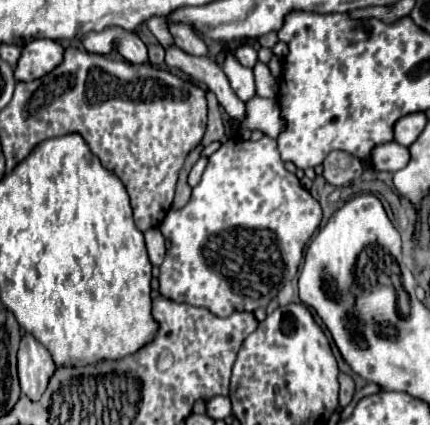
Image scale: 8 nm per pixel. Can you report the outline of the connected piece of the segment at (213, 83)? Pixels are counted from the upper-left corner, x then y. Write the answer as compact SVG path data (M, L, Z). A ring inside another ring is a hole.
M176 45L166 47L164 57L168 67L178 67L184 73L188 73L192 79L198 79L208 85L210 91L216 93L220 105L226 109L228 117L232 117L236 123L242 123L246 119L246 105L236 97L236 93L230 87L228 77L224 75L222 67L212 61L210 57L194 57L178 49Z

